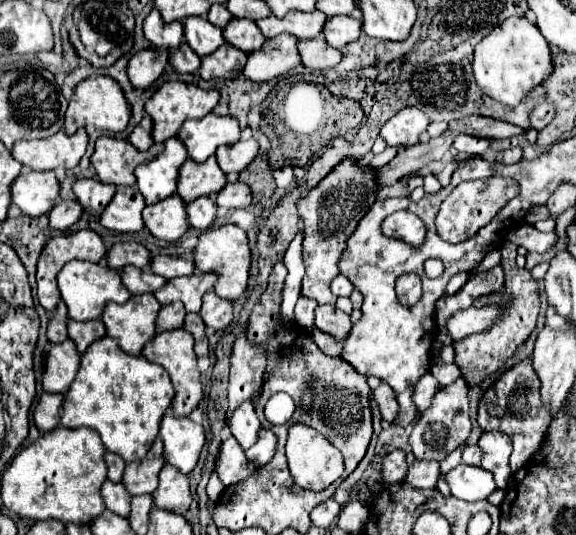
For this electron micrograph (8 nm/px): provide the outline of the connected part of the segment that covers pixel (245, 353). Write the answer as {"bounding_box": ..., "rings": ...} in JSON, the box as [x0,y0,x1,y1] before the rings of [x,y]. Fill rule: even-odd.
{"bounding_box":[228,332,264,422],"rings":[[[244,332],[234,342],[232,366],[230,366],[230,388],[228,388],[228,422],[232,410],[236,410],[244,400],[250,400],[262,388],[264,358],[260,350],[254,350],[244,338]]]}

